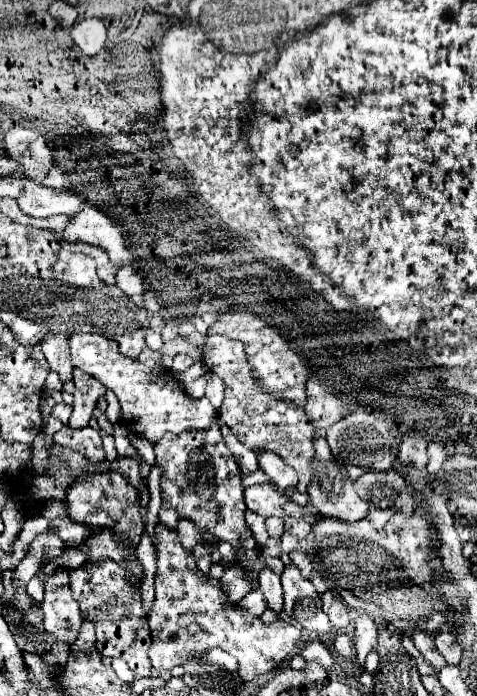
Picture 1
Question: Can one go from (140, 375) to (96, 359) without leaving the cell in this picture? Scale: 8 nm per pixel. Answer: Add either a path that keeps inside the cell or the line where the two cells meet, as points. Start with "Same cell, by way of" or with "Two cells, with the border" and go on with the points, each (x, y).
Same cell, by way of (116, 380), (101, 359)

